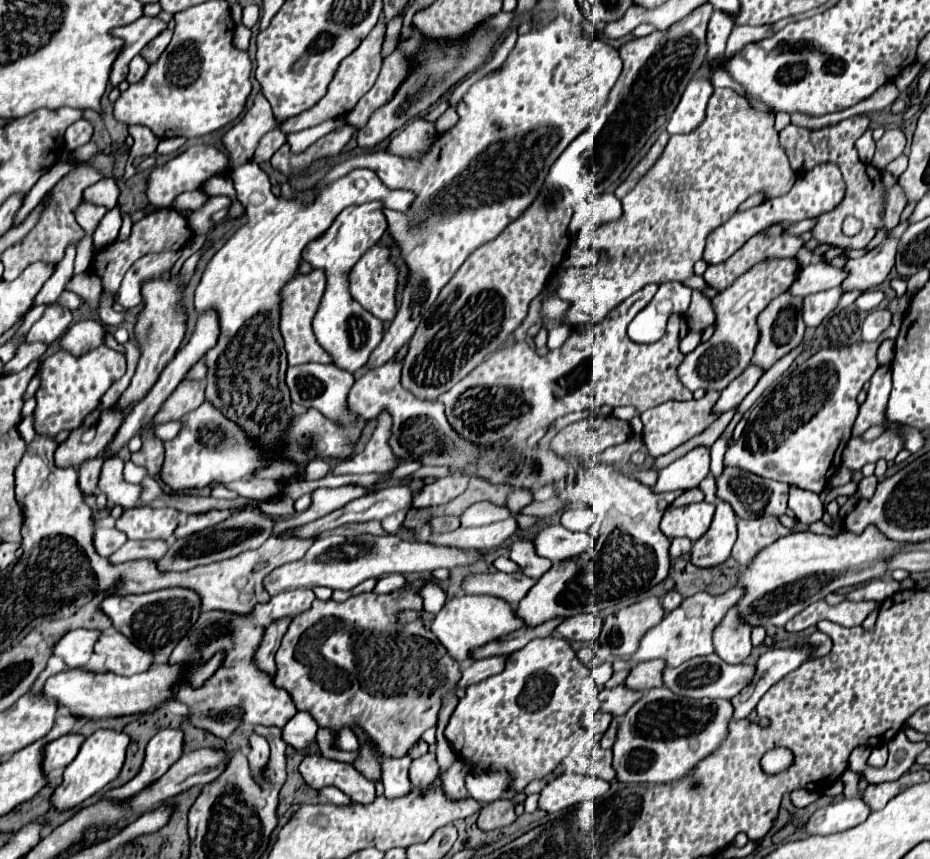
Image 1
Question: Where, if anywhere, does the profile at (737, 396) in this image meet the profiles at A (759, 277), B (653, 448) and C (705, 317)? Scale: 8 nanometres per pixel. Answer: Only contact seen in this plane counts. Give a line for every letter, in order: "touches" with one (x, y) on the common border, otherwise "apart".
A: touches (734, 378)
B: touches (714, 404)
C: apart

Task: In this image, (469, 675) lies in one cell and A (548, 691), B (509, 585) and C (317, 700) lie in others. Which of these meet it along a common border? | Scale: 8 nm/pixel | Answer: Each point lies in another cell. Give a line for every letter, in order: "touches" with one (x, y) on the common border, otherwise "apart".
A: touches (489, 676)
B: apart
C: touches (459, 676)

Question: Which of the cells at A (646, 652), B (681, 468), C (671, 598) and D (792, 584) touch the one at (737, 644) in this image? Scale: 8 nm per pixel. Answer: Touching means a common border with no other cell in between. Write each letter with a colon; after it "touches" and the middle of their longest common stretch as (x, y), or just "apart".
A: touches (718, 625)
B: apart
C: apart
D: touches (741, 617)

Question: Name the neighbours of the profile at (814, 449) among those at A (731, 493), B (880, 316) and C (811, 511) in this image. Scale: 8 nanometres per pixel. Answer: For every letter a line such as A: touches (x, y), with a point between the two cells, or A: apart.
A: touches (758, 475)
B: touches (882, 333)
C: touches (806, 489)

